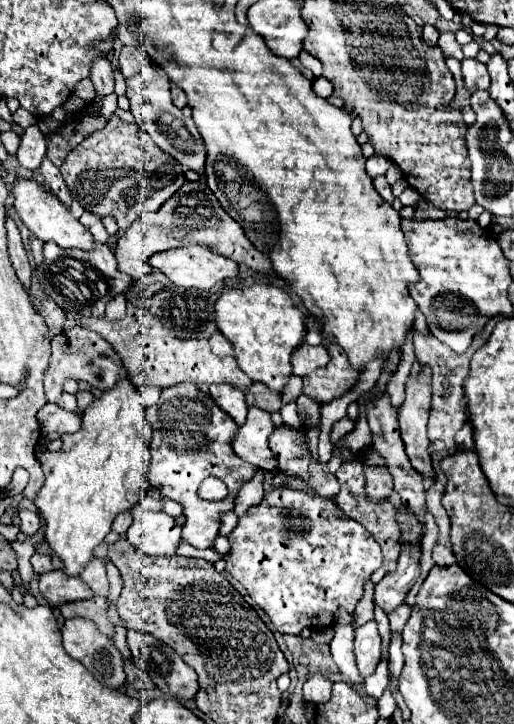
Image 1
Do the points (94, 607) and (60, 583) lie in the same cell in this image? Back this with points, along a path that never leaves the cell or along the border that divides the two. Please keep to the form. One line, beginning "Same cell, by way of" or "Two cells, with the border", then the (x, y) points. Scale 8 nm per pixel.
Two cells, with the border (56, 610), (56, 607), (60, 606), (61, 604), (76, 602), (77, 600), (89, 600), (89, 598), (92, 598), (94, 596)

